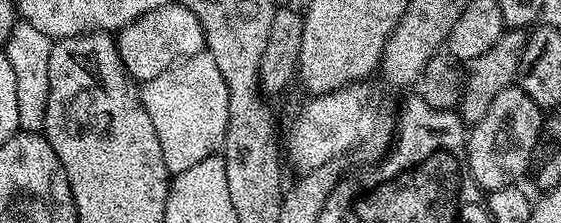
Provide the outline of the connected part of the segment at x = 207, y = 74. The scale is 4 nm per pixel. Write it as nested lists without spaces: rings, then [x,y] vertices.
[[[208,51],[177,62],[163,71],[163,75],[155,75],[155,79],[144,82],[140,91],[147,115],[151,115],[151,123],[155,123],[155,135],[159,135],[159,147],[163,147],[163,163],[167,163],[170,175],[203,163],[203,159],[214,156],[224,146],[229,92],[219,63],[215,63]]]

